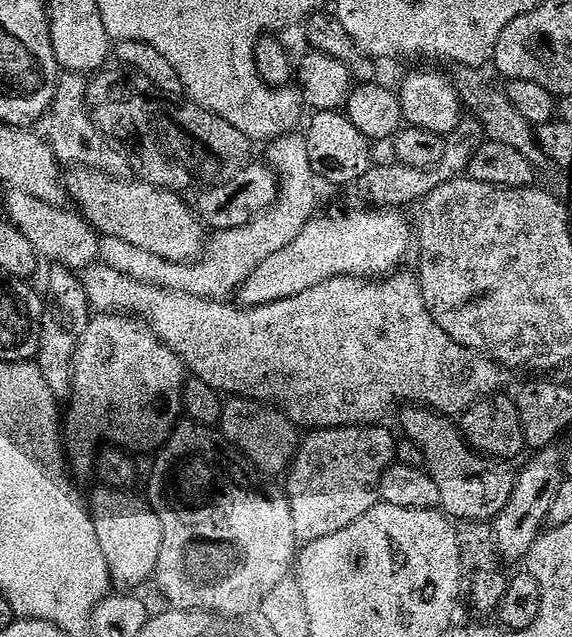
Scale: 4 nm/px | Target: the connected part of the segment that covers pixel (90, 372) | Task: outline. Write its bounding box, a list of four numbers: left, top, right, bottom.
[64,312,187,475]

